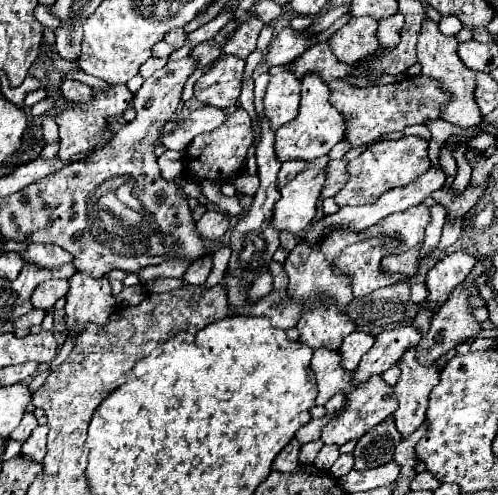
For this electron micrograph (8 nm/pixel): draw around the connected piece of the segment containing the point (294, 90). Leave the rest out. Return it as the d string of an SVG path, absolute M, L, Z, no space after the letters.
M281 72L271 76L263 104L265 114L271 122L271 128L279 128L281 124L289 122L291 116L297 114L299 108L299 80L289 72Z

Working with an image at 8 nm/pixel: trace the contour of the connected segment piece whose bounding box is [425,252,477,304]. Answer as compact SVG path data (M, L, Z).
M453 252L443 260L439 260L427 272L427 280L425 280L425 286L429 290L427 302L435 302L435 304L445 302L453 286L463 282L475 264L477 264L477 258L463 252Z

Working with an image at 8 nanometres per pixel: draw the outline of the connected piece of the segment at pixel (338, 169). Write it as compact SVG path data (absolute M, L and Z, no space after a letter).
M342 159L332 160L325 168L325 186L321 190L321 198L333 196L343 182L347 182L347 164Z

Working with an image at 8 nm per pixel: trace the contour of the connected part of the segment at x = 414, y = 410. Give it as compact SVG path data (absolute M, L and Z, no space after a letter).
M415 348L405 352L405 356L397 362L401 368L401 378L395 386L399 408L397 408L397 428L407 428L405 420L415 418L419 428L425 422L425 412L427 412L427 400L429 392L439 384L439 372L437 368L421 368L415 358Z

